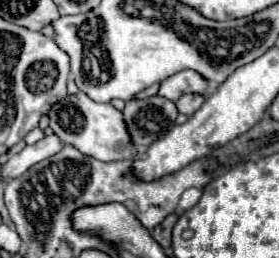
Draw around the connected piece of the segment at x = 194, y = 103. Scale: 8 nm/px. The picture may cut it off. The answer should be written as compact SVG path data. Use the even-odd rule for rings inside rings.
M185 94L185 96L181 96L175 104L177 104L177 110L179 110L181 114L191 116L195 110L201 108L203 102L205 102L205 98L203 98L201 94Z

